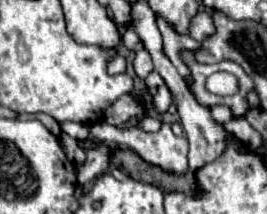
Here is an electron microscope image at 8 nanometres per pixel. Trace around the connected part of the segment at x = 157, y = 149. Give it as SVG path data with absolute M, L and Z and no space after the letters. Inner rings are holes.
M99 122L99 124L93 124L91 126L91 138L95 140L103 140L107 144L115 142L117 146L127 146L131 150L135 150L143 160L147 160L149 164L155 164L167 172L173 172L173 174L183 174L187 172L187 152L189 152L189 144L187 144L187 138L185 136L175 136L171 132L171 124L163 122L161 124L161 130L155 132L155 134L149 134L149 132L143 132L141 128L137 126L131 126L131 128L117 128L117 126L111 126L107 122Z

